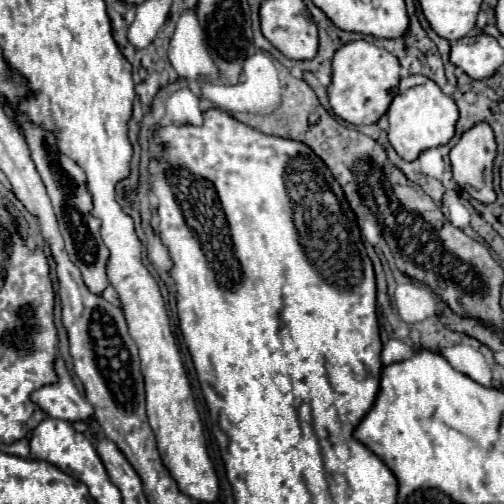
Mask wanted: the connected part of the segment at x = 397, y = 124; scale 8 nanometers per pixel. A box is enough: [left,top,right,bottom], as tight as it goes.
[388,76,458,162]

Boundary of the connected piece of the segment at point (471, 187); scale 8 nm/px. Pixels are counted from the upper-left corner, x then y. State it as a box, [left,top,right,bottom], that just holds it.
[450,126,496,204]

